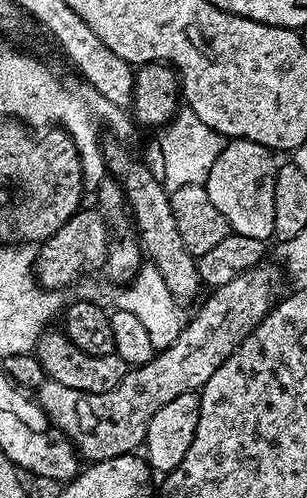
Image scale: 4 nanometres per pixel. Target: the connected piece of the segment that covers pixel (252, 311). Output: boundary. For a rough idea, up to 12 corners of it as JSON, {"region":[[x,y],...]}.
{"region":[[267,267],[214,286],[178,339],[113,391],[50,379],[37,402],[84,462],[134,454],[149,423],[277,301]]}

